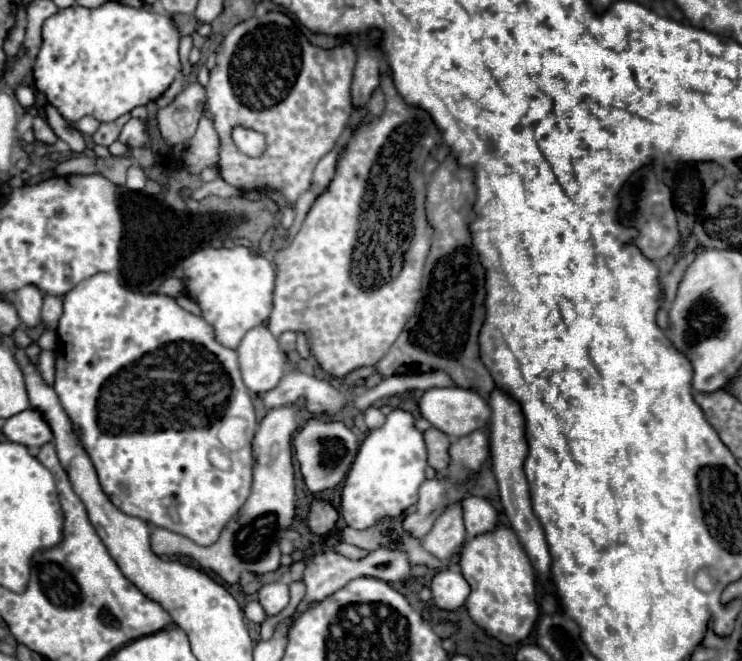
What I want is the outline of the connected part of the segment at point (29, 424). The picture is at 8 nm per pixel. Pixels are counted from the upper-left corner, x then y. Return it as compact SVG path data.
M28 408L28 412L18 412L16 416L10 416L4 422L2 428L4 436L8 440L20 442L28 448L42 446L46 442L52 442L52 428L48 428L48 422L36 412L36 408Z

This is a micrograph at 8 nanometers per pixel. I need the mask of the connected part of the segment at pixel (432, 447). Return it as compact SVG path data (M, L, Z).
M428 428L424 432L424 442L426 442L426 448L428 448L428 464L438 472L448 468L450 438L444 432L440 432L438 428Z

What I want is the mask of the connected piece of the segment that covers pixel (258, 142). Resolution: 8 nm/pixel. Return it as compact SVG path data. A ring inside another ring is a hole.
M244 126L232 128L232 142L246 156L262 156L266 144L262 132L252 132L252 128L244 128Z

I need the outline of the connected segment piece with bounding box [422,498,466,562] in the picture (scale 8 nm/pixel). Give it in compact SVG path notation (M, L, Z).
M460 500L452 504L452 508L444 508L440 520L432 526L428 536L424 536L422 546L434 554L438 560L448 562L450 556L466 542L466 528L464 528L464 510L460 508Z

